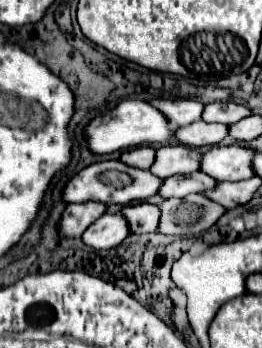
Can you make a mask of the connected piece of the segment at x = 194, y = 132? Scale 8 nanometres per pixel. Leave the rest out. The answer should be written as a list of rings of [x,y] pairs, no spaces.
[[[192,122],[188,126],[174,130],[174,140],[186,146],[216,146],[228,134],[226,124],[206,124],[206,122]]]

